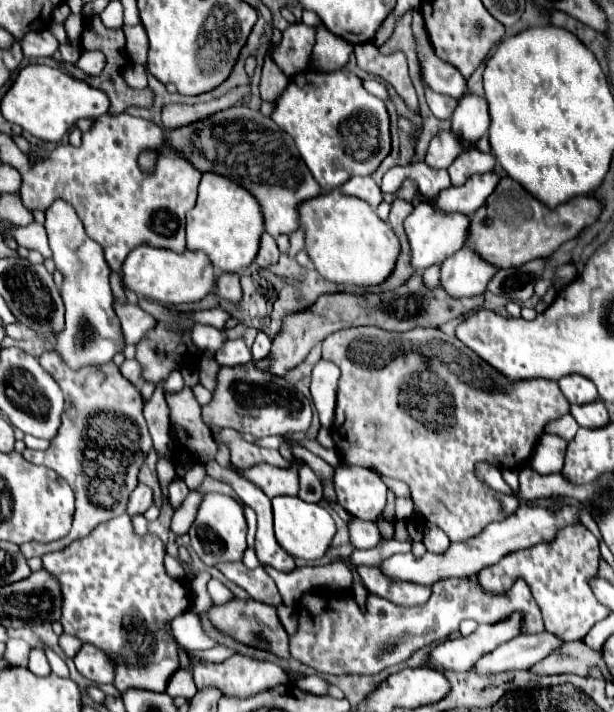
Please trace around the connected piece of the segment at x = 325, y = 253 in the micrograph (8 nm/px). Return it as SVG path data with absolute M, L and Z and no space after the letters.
M340 189L322 193L298 205L298 221L304 229L306 251L318 273L336 283L378 285L394 269L400 243L386 221L382 221L366 201L344 195Z

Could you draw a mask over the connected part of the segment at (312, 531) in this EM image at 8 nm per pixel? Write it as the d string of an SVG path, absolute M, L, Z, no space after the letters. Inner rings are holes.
M288 495L274 497L272 509L274 509L276 539L292 557L300 557L306 561L324 557L324 553L328 551L328 547L334 539L334 533L336 533L336 523L334 523L332 515L328 513L328 509L324 509L318 503L306 503L300 497L288 497Z

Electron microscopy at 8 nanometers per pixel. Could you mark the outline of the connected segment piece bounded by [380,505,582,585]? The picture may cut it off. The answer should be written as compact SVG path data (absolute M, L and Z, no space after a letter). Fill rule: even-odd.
M520 505L516 513L512 513L504 521L490 523L478 537L472 537L462 543L452 543L444 555L426 553L416 559L412 553L400 553L400 555L392 555L390 559L382 561L380 569L388 579L410 581L410 583L420 583L420 585L434 585L438 579L446 579L446 577L470 577L482 567L498 563L500 557L512 551L554 541L560 529L564 529L566 525L576 525L576 523L582 523L582 519L580 519L580 507L574 507L574 505L564 505L560 507L560 511Z

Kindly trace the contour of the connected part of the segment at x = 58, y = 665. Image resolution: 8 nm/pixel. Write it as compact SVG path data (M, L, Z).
M46 649L46 657L48 657L48 661L50 661L52 673L56 673L58 677L68 677L68 667L66 667L66 663L64 663L52 649Z

